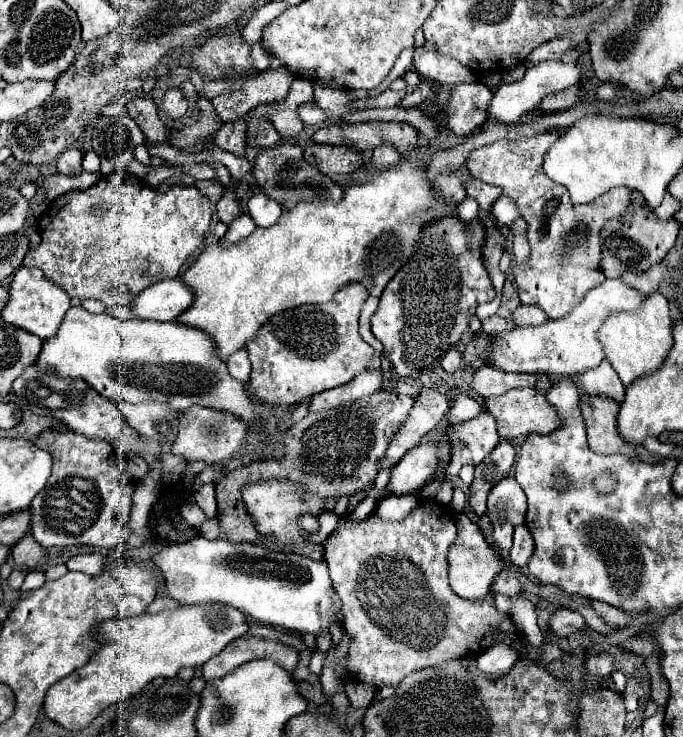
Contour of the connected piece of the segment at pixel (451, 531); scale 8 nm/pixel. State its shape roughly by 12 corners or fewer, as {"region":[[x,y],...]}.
{"region":[[450,507],[342,519],[324,559],[348,669],[380,689],[514,645],[448,585]]}

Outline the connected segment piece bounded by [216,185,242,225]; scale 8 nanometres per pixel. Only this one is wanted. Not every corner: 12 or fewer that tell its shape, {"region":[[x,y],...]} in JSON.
{"region":[[226,185],[226,193],[216,203],[220,221],[228,225],[242,215],[242,205],[234,189]]}

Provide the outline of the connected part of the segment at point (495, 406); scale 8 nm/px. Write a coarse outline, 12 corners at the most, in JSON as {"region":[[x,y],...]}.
{"region":[[536,389],[488,397],[502,439],[548,435],[560,419]]}

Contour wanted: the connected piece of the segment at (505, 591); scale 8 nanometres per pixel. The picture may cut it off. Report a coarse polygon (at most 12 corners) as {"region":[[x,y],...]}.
{"region":[[510,571],[496,575],[492,593],[518,595],[522,585]]}

